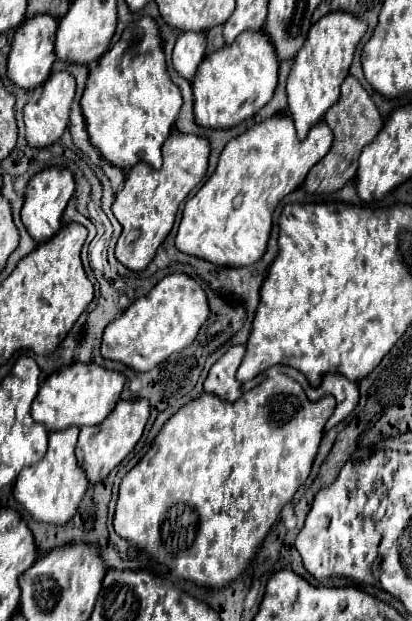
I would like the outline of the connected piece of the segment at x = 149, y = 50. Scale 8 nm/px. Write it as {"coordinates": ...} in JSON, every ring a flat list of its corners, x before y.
{"coordinates":[[143,17,139,21,129,23,121,39,89,71,87,87,81,97,81,113,85,117,91,143,97,147,103,159,115,163,115,167,121,167,125,171,139,161,145,161,151,167,159,169,161,145,169,137,179,109,181,109,181,93,167,73,167,63,165,63,161,37,155,21,151,17]]}

